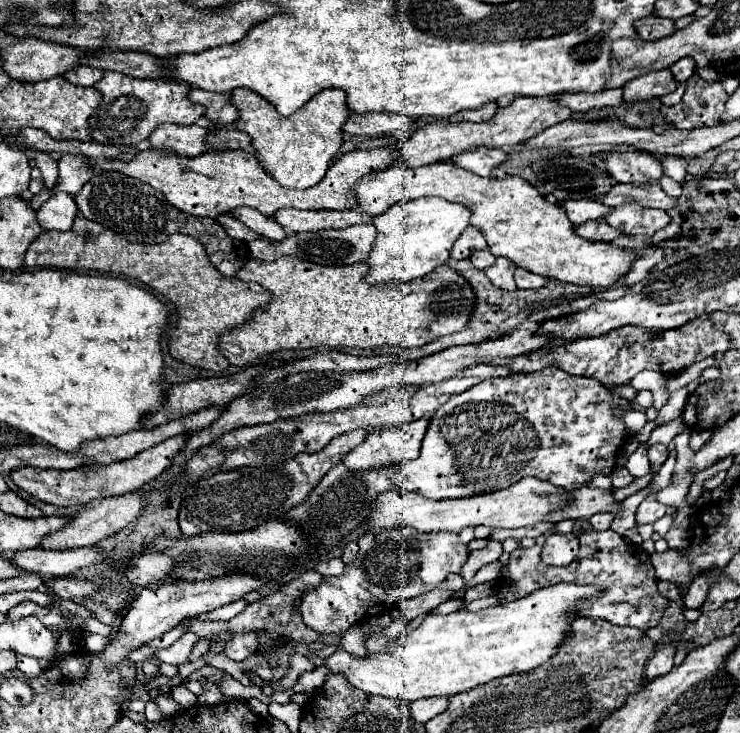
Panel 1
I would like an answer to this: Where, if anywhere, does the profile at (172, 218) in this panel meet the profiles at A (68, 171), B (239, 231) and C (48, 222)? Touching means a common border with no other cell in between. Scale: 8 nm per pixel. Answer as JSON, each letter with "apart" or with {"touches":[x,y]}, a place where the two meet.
{"A":{"touches":[85,183]},"B":{"touches":[227,232]},"C":{"touches":[75,204]}}

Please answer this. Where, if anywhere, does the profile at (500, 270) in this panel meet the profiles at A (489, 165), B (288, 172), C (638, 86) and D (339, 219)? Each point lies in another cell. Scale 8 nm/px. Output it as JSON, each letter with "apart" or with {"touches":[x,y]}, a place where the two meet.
{"A":"apart","B":"apart","C":"apart","D":"apart"}

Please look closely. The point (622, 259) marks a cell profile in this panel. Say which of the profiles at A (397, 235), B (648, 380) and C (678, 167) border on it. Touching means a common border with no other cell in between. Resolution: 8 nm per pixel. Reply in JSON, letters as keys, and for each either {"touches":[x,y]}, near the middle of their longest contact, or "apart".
{"A":{"touches":[428,196]},"B":"apart","C":"apart"}

